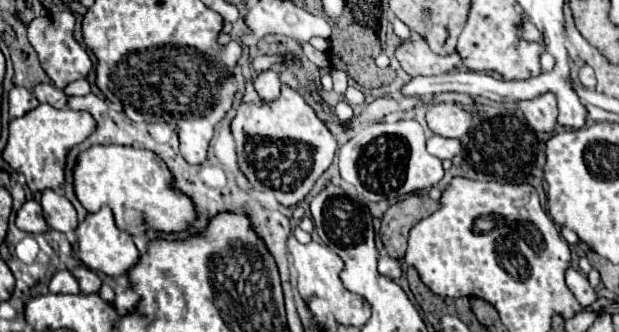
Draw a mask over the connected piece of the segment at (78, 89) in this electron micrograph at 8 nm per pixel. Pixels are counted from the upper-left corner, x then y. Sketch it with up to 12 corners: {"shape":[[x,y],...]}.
{"shape":[[87,79],[69,83],[65,95],[87,95]]}

